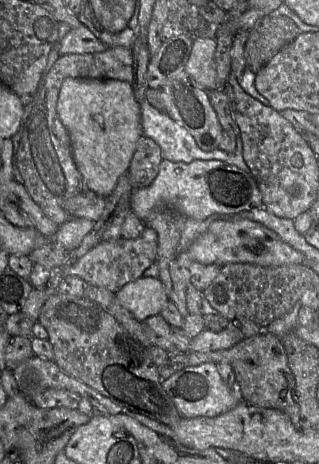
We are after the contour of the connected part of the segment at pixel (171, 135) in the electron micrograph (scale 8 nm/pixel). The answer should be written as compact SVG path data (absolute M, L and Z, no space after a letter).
M146 99L140 102L140 106L143 134L153 139L160 146L163 159L182 163L190 163L194 160L220 160L236 167L237 165L242 166L245 162L240 137L236 137L236 149L233 153L226 152L220 148L213 151L204 151L199 147L193 135L185 127L173 120L167 112L157 110Z

